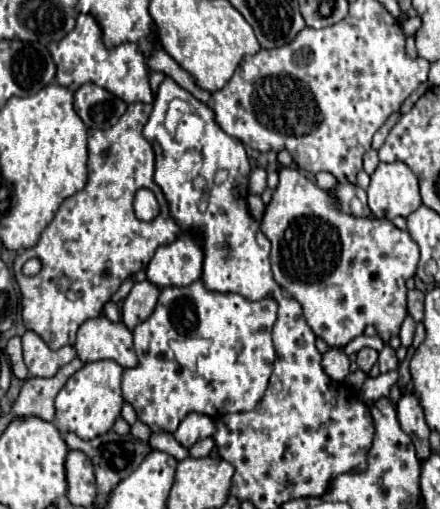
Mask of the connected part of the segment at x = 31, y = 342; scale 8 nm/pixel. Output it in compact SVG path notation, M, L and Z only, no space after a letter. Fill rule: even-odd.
M34 331L24 333L22 345L24 345L24 363L26 363L32 377L54 377L66 363L70 363L76 357L74 347L62 347L60 351L52 351Z

